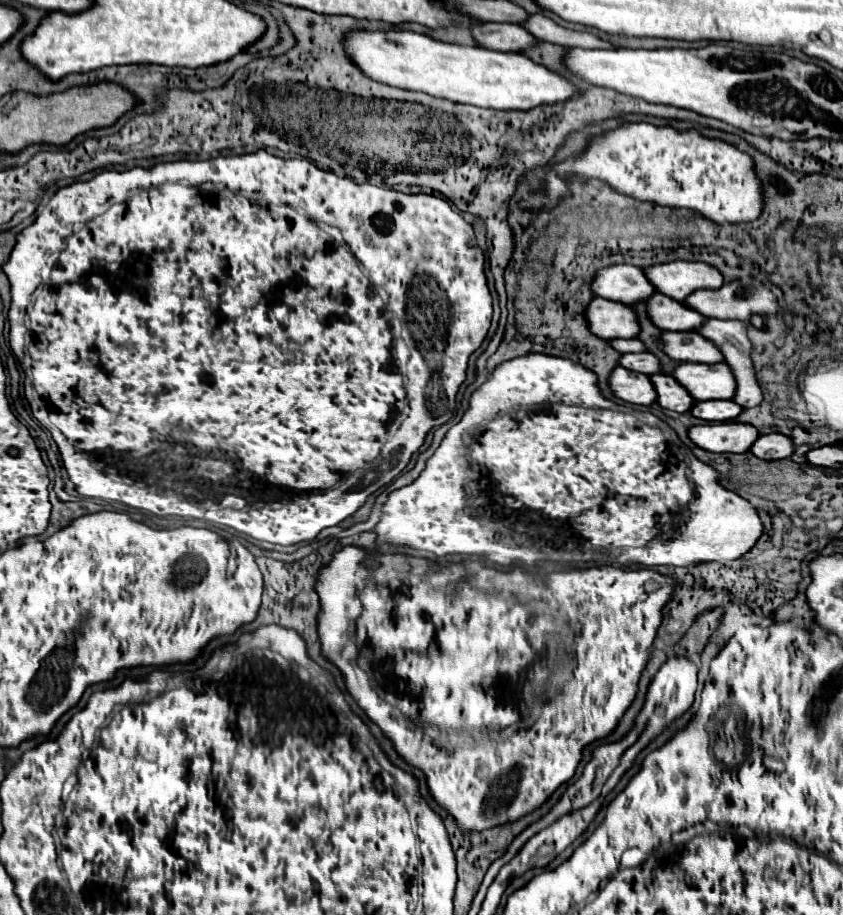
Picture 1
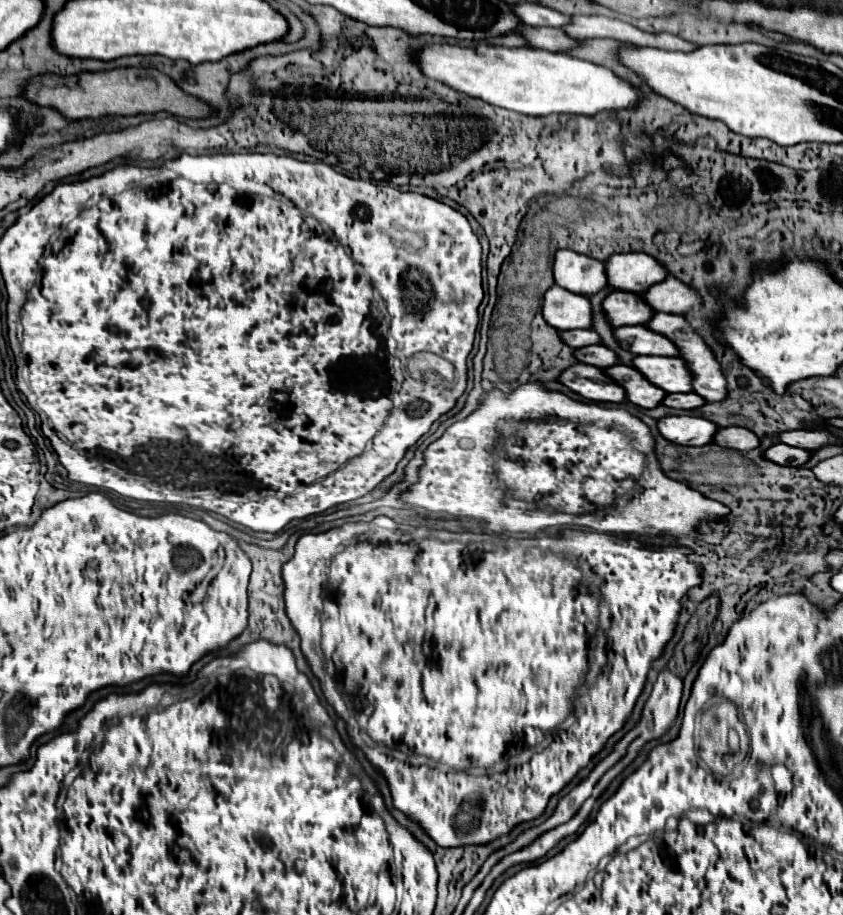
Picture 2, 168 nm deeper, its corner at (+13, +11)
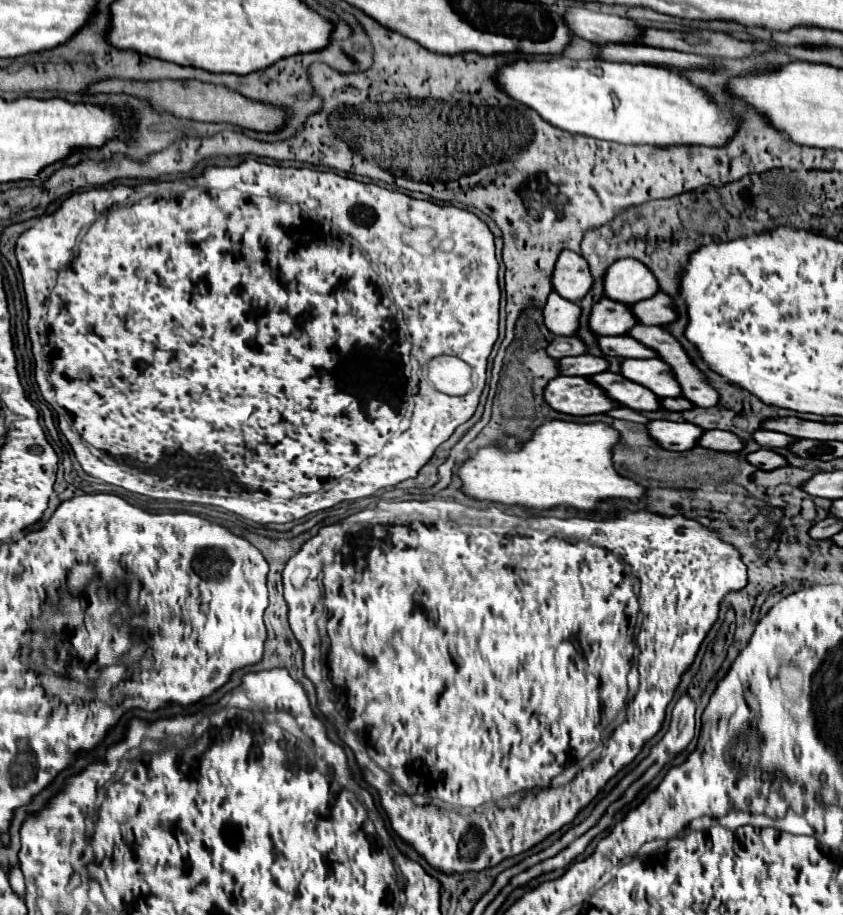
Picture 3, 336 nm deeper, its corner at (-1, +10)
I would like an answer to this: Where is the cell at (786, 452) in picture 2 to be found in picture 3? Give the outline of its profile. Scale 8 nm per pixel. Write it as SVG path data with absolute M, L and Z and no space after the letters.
M758 450L758 452L748 454L746 458L750 464L754 464L760 470L776 470L776 468L782 468L788 464L788 460L774 450Z

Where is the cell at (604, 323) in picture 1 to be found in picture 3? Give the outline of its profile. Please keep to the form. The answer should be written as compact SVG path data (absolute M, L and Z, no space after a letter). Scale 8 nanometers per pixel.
M550 292L544 306L544 322L552 334L574 336L580 328L580 306L576 302L564 300L558 292Z

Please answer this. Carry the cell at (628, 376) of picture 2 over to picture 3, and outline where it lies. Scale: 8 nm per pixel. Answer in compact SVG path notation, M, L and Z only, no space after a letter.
M610 370L600 372L596 376L592 376L594 382L600 382L600 386L604 386L604 390L608 390L610 398L616 398L616 402L620 402L620 406L632 408L632 410L660 410L660 398L656 394L652 394L652 390L648 390L646 386L640 386L638 382L628 382L628 378L624 378L622 374L614 374Z

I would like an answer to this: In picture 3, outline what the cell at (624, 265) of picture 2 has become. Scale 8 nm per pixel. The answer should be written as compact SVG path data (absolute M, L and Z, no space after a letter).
M620 258L608 270L604 278L604 292L608 298L632 306L658 292L658 282L652 270L636 258Z

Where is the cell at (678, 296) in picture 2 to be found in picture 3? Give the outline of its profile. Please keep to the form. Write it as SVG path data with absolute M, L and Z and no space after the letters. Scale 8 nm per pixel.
M658 290L652 298L640 300L632 306L632 312L636 314L640 324L672 324L678 320L678 312L672 306L672 298Z

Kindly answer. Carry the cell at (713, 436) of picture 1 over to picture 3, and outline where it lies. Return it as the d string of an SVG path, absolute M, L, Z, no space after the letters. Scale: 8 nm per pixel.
M654 420L648 422L648 432L666 450L690 450L698 444L700 436L704 434L704 428L690 422Z

